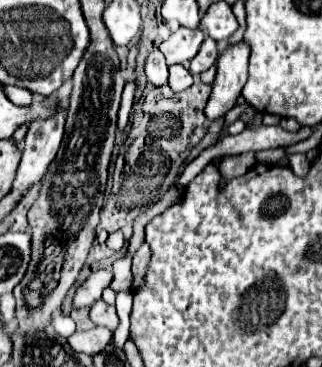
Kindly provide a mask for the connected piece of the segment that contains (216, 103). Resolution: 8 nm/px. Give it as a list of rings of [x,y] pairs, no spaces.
[[[242,41],[232,47],[226,47],[220,53],[216,63],[216,81],[204,109],[208,121],[216,121],[224,117],[232,107],[236,107],[236,99],[240,97],[240,91],[248,79],[248,55],[248,45]]]

